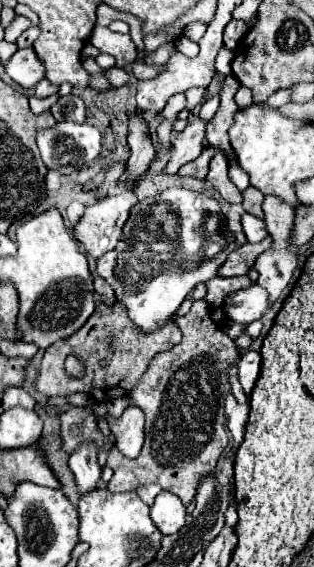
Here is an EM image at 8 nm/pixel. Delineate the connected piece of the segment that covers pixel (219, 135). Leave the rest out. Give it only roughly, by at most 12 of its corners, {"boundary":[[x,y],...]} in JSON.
{"boundary":[[233,75],[225,77],[219,109],[207,123],[209,143],[229,153],[229,127],[239,111],[233,99],[241,83]]}

